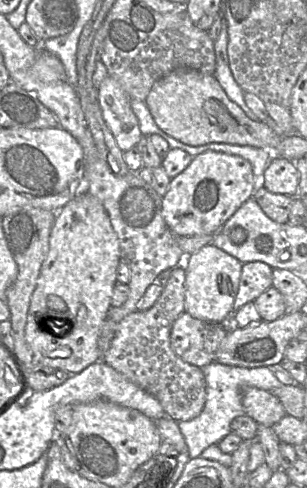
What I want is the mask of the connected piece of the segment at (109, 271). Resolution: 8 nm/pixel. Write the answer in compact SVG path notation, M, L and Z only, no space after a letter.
M87 191L78 193L55 215L48 253L40 268L37 286L30 301L25 337L36 363L77 374L101 360L98 339L112 306L119 262L119 240L104 206Z

